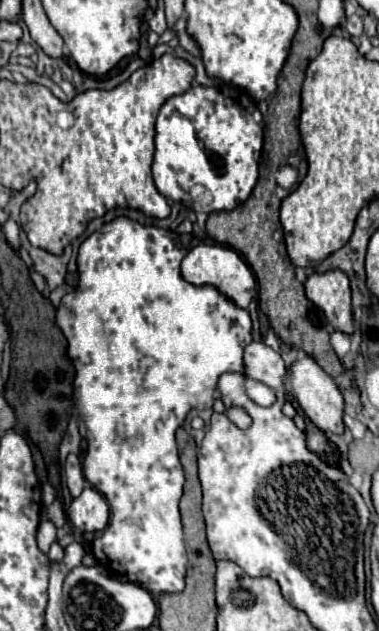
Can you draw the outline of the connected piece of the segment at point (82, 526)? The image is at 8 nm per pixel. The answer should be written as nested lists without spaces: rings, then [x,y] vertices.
[[[86,486],[84,492],[71,503],[68,516],[78,530],[95,533],[106,528],[108,512],[110,508],[104,496],[96,488]]]

